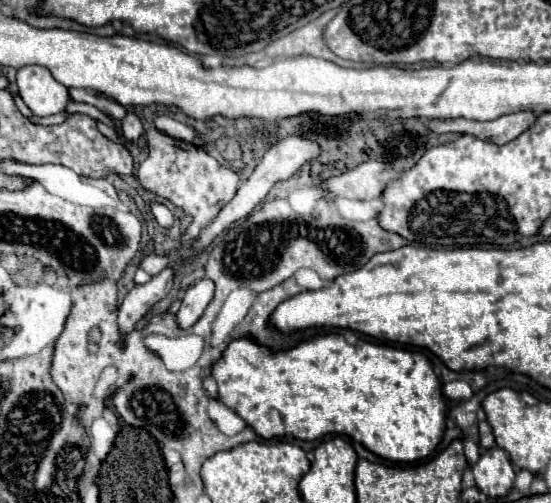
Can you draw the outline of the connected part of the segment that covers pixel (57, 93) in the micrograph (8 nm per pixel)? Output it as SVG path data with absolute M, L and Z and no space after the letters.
M24 66L18 70L18 92L36 116L58 114L70 102L68 88L56 82L44 66Z

